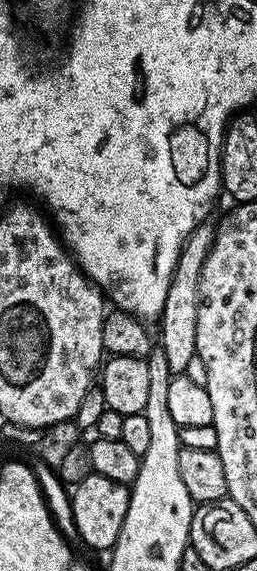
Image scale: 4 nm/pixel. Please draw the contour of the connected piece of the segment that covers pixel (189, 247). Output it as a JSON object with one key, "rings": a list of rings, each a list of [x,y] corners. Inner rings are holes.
{"rings":[[[208,222],[200,223],[187,237],[183,249],[179,253],[179,261],[175,265],[175,273],[171,281],[171,289],[167,289],[167,301],[163,301],[163,313],[159,316],[159,349],[167,353],[167,365],[174,375],[183,375],[191,357],[197,355],[195,345],[195,321],[197,320],[197,294],[199,293],[199,277],[203,273],[203,261],[207,261],[207,253],[211,253],[214,228]]]}

